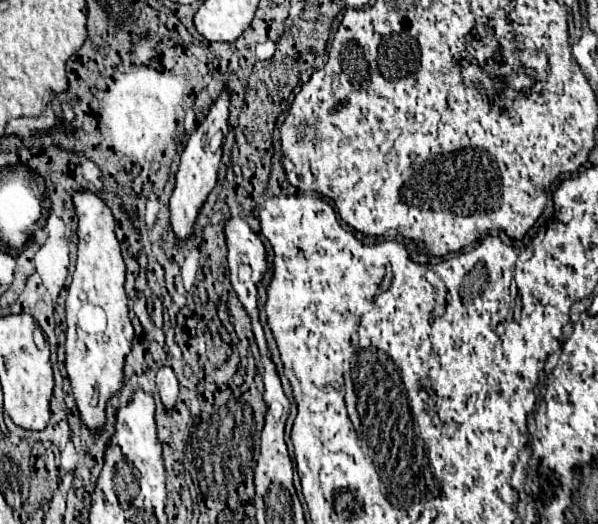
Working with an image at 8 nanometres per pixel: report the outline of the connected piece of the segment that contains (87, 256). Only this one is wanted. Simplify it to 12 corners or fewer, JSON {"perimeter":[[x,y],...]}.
{"perimeter":[[74,194],[66,370],[96,434],[134,328],[110,208]]}

